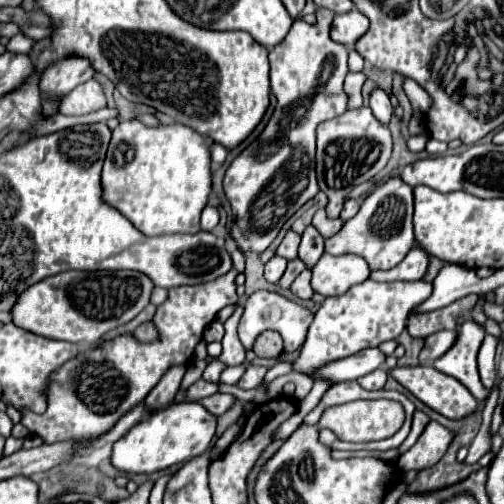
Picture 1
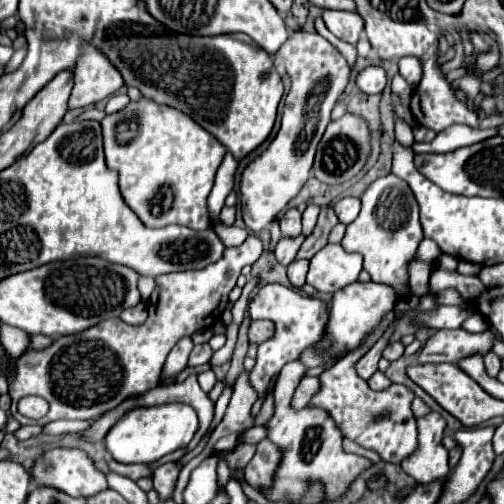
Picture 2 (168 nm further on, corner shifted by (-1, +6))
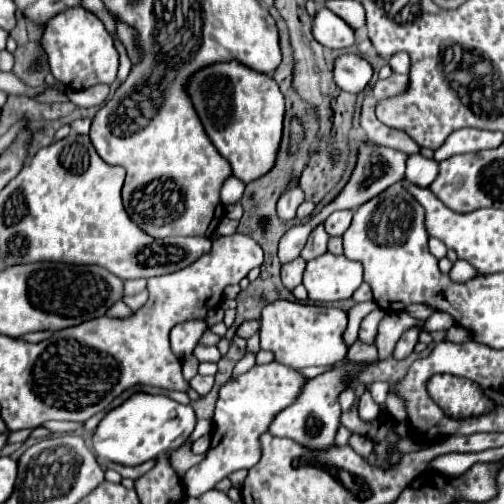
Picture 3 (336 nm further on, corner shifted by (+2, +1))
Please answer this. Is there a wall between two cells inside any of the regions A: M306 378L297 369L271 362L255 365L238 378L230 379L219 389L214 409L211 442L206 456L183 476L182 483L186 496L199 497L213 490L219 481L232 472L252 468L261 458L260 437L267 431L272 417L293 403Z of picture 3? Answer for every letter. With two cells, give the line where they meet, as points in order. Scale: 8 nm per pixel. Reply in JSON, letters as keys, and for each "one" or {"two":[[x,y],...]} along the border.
{"A":"one"}

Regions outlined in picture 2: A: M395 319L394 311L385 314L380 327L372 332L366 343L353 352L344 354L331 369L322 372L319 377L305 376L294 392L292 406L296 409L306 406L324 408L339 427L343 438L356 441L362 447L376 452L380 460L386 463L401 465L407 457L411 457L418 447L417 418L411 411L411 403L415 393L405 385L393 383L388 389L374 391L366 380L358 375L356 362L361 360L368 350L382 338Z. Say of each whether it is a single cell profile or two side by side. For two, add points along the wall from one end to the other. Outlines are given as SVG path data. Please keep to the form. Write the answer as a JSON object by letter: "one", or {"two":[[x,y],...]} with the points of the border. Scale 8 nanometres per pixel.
{"A":{"two":[[319,377],[320,387],[309,400],[309,405]]}}

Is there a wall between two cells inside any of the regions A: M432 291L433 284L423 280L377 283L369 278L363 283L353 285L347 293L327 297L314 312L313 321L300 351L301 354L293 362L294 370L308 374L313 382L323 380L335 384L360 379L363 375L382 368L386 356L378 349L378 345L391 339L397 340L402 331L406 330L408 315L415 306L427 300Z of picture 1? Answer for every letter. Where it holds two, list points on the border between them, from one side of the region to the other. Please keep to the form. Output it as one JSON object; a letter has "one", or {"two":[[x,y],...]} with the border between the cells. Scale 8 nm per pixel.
{"A":{"two":[[377,348],[367,347],[347,357],[329,361],[318,366],[308,374]]}}

